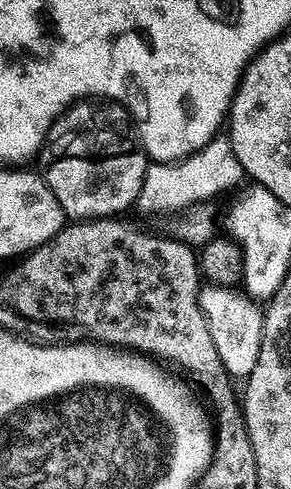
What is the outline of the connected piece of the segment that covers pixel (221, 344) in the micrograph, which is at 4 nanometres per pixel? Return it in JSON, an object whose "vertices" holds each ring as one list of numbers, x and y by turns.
{"vertices":[[206,284,199,290,201,311,207,320,207,328,211,332,211,340,215,340,215,348,221,357,222,369,233,376,247,378,259,360,261,347,261,327,263,310,244,289,235,289,229,284]]}

